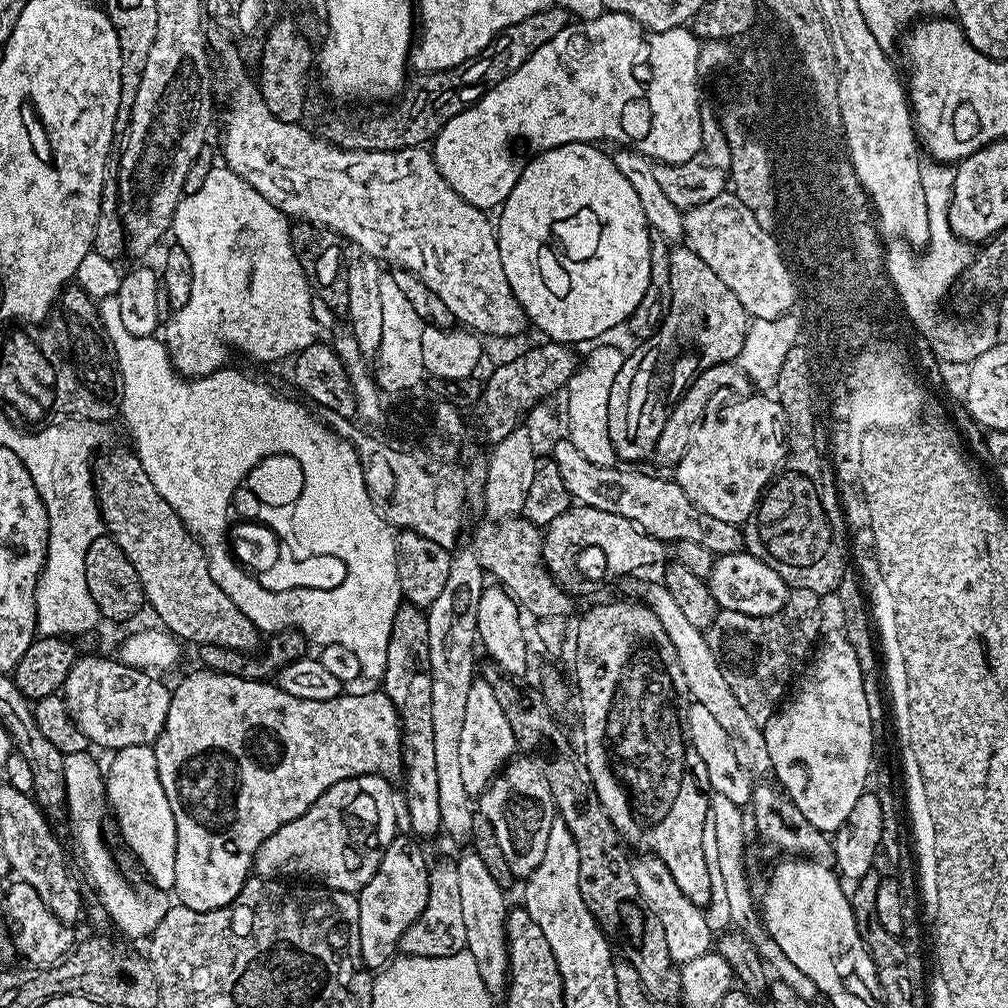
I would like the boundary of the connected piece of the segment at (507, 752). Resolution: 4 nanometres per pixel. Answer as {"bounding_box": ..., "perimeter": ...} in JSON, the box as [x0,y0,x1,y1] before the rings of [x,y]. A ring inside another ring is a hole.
{"bounding_box":[458,678,517,798],"perimeter":[[[477,678],[470,686],[470,694],[466,698],[466,715],[462,721],[462,739],[458,749],[462,782],[466,785],[466,794],[473,798],[479,797],[480,793],[488,787],[489,780],[494,779],[500,773],[500,769],[517,755],[517,752],[516,735],[494,694],[492,684],[482,678]]]}

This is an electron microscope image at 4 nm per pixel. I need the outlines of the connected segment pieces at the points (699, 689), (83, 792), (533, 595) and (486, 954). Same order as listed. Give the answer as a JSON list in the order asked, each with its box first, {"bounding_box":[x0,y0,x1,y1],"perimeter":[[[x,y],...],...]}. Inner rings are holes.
[{"bounding_box":[642,582,771,774],"perimeter":[[[656,582],[650,585],[645,590],[644,596],[642,595],[642,600],[654,610],[654,614],[658,614],[658,620],[662,622],[662,630],[666,630],[666,638],[670,638],[678,654],[678,662],[682,666],[684,675],[682,684],[683,687],[688,687],[689,694],[693,696],[691,699],[697,704],[706,706],[706,710],[714,714],[714,719],[720,723],[722,730],[726,730],[734,746],[734,754],[738,762],[742,762],[745,770],[753,774],[771,773],[770,750],[766,750],[763,727],[756,724],[754,718],[750,718],[750,714],[742,710],[738,698],[734,698],[734,690],[730,690],[726,678],[722,678],[717,653],[708,645],[707,635],[701,628],[692,625],[687,620],[686,614],[682,614],[682,609],[678,607],[678,602],[674,602],[674,594],[670,594],[670,590],[665,588],[663,583]]]},{"bounding_box":[64,751,165,938],"perimeter":[[[91,751],[70,754],[64,758],[66,774],[66,820],[72,823],[72,836],[78,847],[84,851],[84,860],[88,863],[88,872],[100,891],[99,899],[108,912],[109,921],[124,931],[124,936],[131,938],[134,933],[141,932],[145,938],[151,937],[153,930],[164,916],[165,905],[156,900],[147,900],[140,892],[135,892],[124,881],[122,873],[116,869],[112,861],[112,852],[104,841],[104,812],[106,816],[106,793],[104,790],[105,773],[102,764],[92,757]]]},{"bounding_box":[474,518,574,620],"perimeter":[[[513,518],[496,522],[484,522],[476,532],[474,547],[485,573],[497,576],[499,583],[512,593],[521,609],[540,620],[552,616],[567,617],[574,603],[573,597],[557,584],[552,573],[541,561],[542,532],[526,518]]]},{"bounding_box":[455,850,510,996],"perimeter":[[[474,850],[467,851],[455,861],[466,927],[466,950],[477,963],[478,974],[488,992],[498,996],[507,989],[509,977],[508,936],[505,934],[505,922],[510,911],[508,905],[506,906],[507,895],[505,889],[498,886],[498,882],[491,877],[482,858]]]}]

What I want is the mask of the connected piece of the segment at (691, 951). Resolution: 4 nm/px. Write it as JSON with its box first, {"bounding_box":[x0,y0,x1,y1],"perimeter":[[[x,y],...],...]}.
{"bounding_box":[631,857,714,966],"perimeter":[[[635,857],[632,861],[631,873],[634,874],[643,900],[658,914],[673,963],[682,966],[691,959],[700,958],[702,954],[711,951],[714,933],[708,928],[705,911],[690,902],[690,898],[679,888],[678,882],[661,859],[658,859],[658,864],[656,862],[648,864]]]}

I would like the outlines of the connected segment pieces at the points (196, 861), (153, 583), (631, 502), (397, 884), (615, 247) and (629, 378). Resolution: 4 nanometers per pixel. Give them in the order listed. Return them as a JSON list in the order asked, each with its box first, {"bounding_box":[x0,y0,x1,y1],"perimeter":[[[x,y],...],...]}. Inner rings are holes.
[{"bounding_box":[154,670,404,912],"perimeter":[[[207,670],[192,672],[177,688],[171,689],[170,710],[166,714],[166,726],[154,745],[158,758],[158,778],[162,778],[162,790],[166,790],[166,799],[170,802],[170,810],[174,810],[174,826],[176,827],[176,853],[174,854],[174,896],[181,905],[190,910],[205,912],[206,910],[218,910],[234,898],[242,890],[242,886],[253,875],[256,862],[256,851],[274,830],[278,830],[286,822],[294,822],[330,786],[334,786],[343,780],[349,780],[355,776],[382,776],[392,778],[399,773],[404,766],[404,750],[400,734],[400,719],[395,706],[390,698],[382,690],[376,692],[364,692],[361,696],[348,696],[342,694],[338,698],[330,698],[326,702],[310,702],[310,698],[294,698],[294,694],[286,694],[275,683],[268,684],[264,680],[247,680],[246,678],[234,678],[226,674],[218,674]]]},{"bounding_box":[92,446,262,653],"perimeter":[[[128,446],[111,448],[101,451],[92,465],[96,500],[100,504],[100,515],[107,535],[118,542],[118,546],[122,546],[122,554],[126,554],[130,566],[134,566],[142,582],[147,607],[152,607],[161,620],[159,623],[185,645],[209,644],[222,646],[226,650],[255,653],[262,644],[260,629],[254,626],[254,622],[250,622],[250,618],[246,618],[246,614],[242,614],[242,610],[238,610],[238,606],[234,606],[234,602],[230,602],[230,594],[226,594],[226,590],[222,590],[222,586],[214,582],[203,548],[188,533],[178,514],[174,514],[170,502],[166,502],[166,498],[162,498],[162,494],[154,490],[154,482],[150,482],[146,470],[142,470],[142,462],[135,451]]]},{"bounding_box":[550,438,744,556],"perimeter":[[[567,438],[556,444],[550,456],[560,469],[568,492],[578,504],[624,516],[643,532],[665,542],[691,540],[708,548],[715,556],[725,556],[744,546],[743,529],[739,525],[719,521],[694,506],[675,479],[656,478],[634,469],[637,468],[634,466],[599,467],[587,461]]]},{"bounding_box":[358,835,430,970],"perimeter":[[[396,835],[386,846],[374,878],[358,893],[358,942],[364,967],[369,970],[383,969],[397,955],[402,934],[426,907],[430,861],[415,842],[411,835]]]},{"bounding_box":[495,143,650,346],"perimeter":[[[595,143],[590,144],[563,144],[562,146],[558,146],[557,148],[551,148],[550,150],[546,150],[545,152],[539,152],[538,155],[533,156],[531,160],[529,160],[528,165],[522,170],[522,174],[518,178],[518,182],[514,182],[514,190],[510,190],[510,194],[507,198],[504,199],[504,203],[499,205],[498,213],[500,212],[500,224],[495,225],[496,230],[496,245],[498,246],[498,250],[502,254],[502,270],[506,270],[506,282],[510,282],[510,290],[514,290],[514,298],[518,298],[518,302],[522,306],[522,310],[524,311],[525,317],[529,321],[532,320],[537,324],[538,327],[541,328],[542,331],[545,332],[547,339],[549,341],[555,342],[557,344],[566,344],[569,346],[577,346],[576,344],[584,344],[587,340],[592,340],[591,342],[599,341],[601,338],[607,337],[604,336],[607,334],[611,328],[616,328],[623,325],[629,318],[630,314],[634,314],[634,310],[638,306],[638,302],[642,302],[642,294],[646,294],[646,290],[650,286],[650,227],[646,220],[646,215],[642,212],[642,205],[638,200],[638,194],[634,192],[633,186],[627,182],[625,175],[621,173],[620,170],[615,165],[613,157],[609,155],[607,152],[604,153],[602,149],[603,147],[597,146]]]},{"bounding_box":[608,246,750,462],"perimeter":[[[676,246],[670,251],[670,306],[660,329],[648,340],[641,340],[636,349],[625,355],[622,370],[618,370],[618,378],[614,378],[614,386],[610,386],[610,402],[608,403],[608,429],[610,442],[614,446],[617,457],[624,462],[638,462],[651,457],[656,451],[656,443],[670,418],[673,408],[680,403],[684,389],[710,366],[715,364],[731,364],[739,357],[742,346],[746,342],[746,334],[750,317],[738,302],[734,290],[714,274],[698,254],[687,246]]]}]

